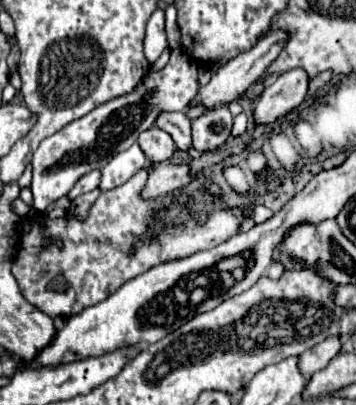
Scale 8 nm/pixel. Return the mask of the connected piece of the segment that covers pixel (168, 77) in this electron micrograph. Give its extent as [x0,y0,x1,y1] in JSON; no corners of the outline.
[32,49,198,211]

